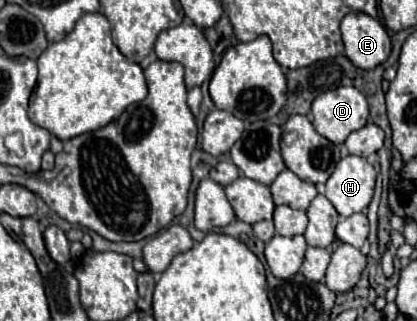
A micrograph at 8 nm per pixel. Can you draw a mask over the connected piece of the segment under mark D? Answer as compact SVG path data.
M353 86L319 94L311 104L311 112L315 130L333 144L343 144L351 132L363 128L369 120L367 98Z

